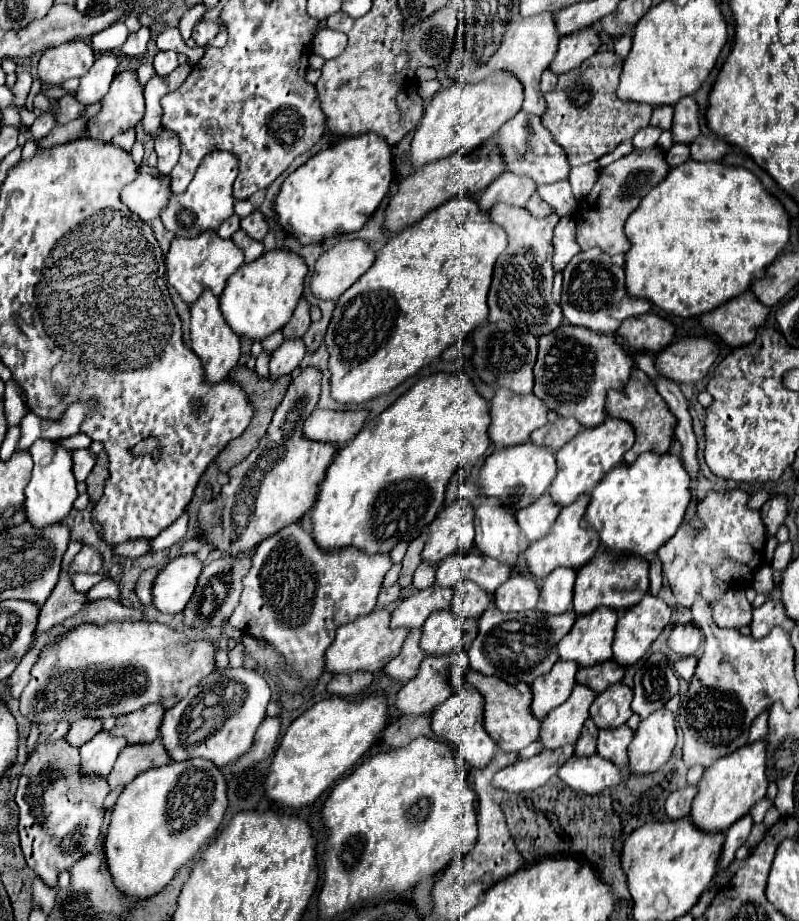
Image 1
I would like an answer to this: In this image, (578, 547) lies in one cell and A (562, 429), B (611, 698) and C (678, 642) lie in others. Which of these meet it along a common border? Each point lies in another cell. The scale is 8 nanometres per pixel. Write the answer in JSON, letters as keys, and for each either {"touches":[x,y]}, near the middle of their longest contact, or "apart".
{"A":"apart","B":"apart","C":"apart"}

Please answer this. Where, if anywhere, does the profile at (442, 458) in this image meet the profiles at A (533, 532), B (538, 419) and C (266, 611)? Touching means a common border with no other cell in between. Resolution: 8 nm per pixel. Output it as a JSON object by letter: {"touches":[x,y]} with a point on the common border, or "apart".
{"A":"apart","B":{"touches":[489,423]},"C":{"touches":[345,548]}}

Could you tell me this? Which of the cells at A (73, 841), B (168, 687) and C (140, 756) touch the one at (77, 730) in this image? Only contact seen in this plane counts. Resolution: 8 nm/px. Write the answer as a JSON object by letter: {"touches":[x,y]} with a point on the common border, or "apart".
{"A":{"touches":[70,744]},"B":{"touches":[87,717]},"C":"apart"}

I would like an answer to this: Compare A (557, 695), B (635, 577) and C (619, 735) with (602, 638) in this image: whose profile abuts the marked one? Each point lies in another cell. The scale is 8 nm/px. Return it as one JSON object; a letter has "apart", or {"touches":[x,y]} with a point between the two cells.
{"A":{"touches":[569,661]},"B":{"touches":[599,608]},"C":"apart"}

